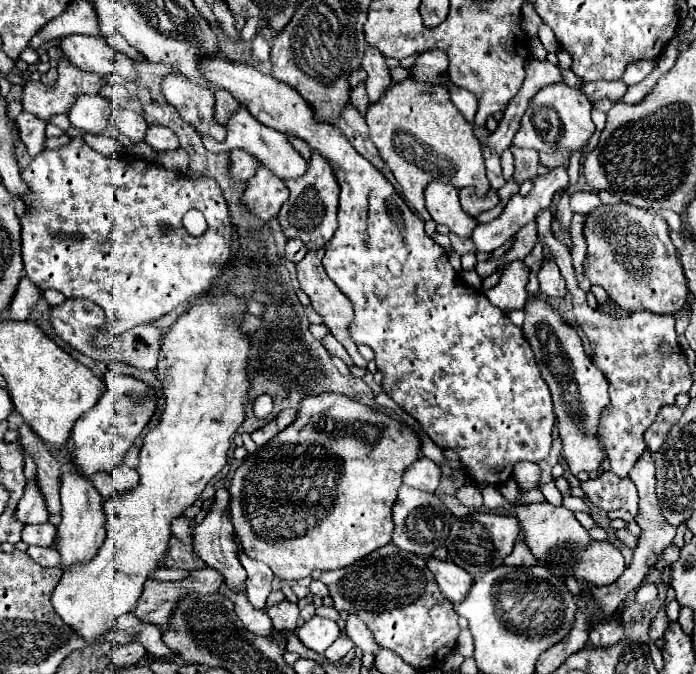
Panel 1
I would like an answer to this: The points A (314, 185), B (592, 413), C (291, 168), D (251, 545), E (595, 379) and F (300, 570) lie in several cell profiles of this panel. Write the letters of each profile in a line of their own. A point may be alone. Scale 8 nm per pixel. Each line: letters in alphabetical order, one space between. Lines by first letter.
A
B E
C
D F

